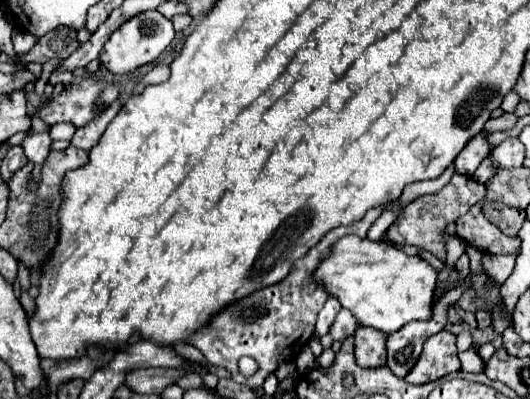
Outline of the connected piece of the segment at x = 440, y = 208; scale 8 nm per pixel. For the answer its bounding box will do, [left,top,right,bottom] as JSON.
[387,175,487,261]

